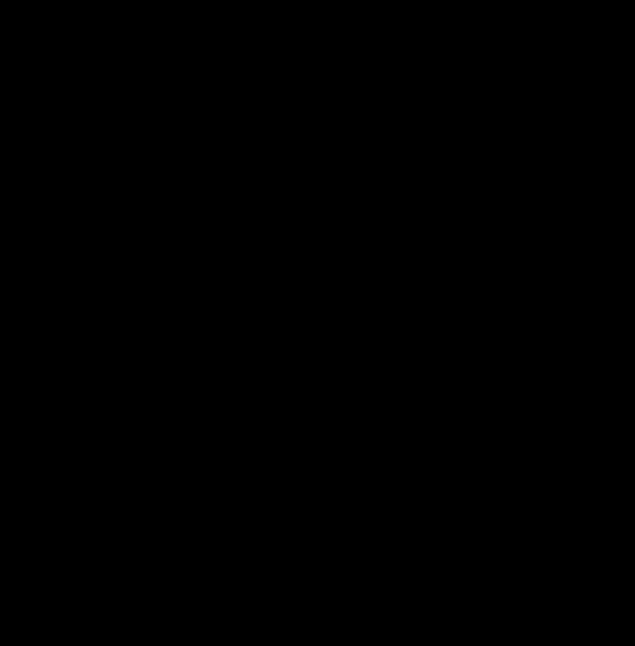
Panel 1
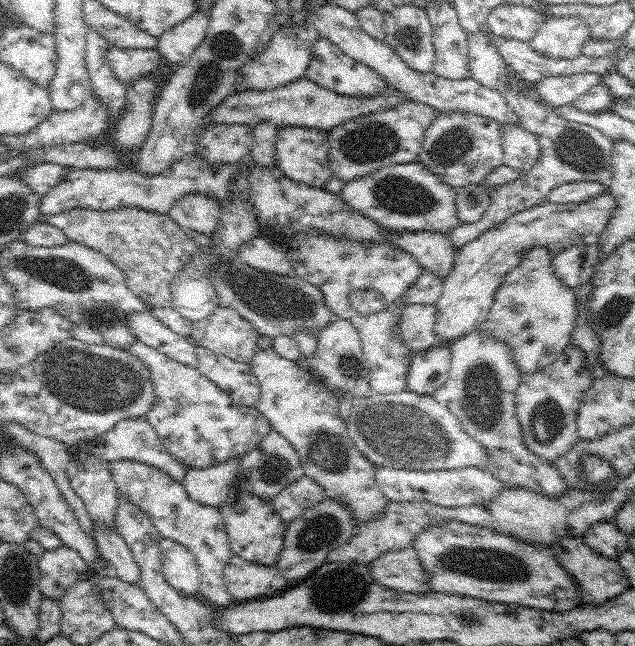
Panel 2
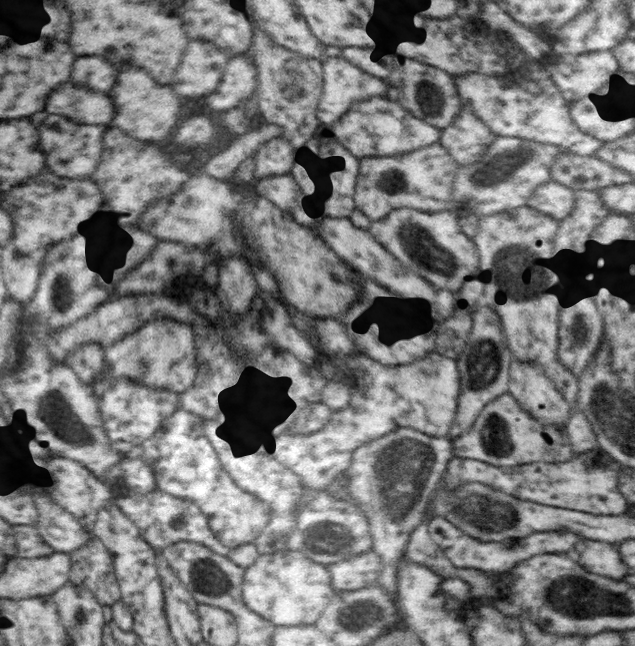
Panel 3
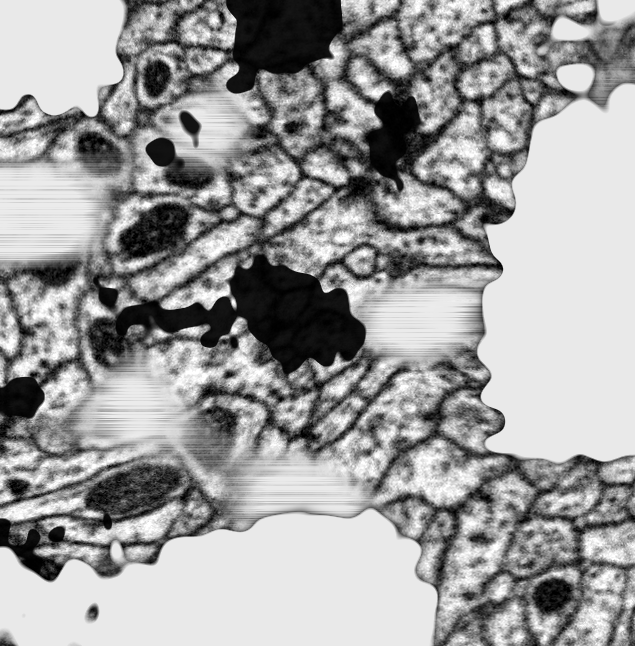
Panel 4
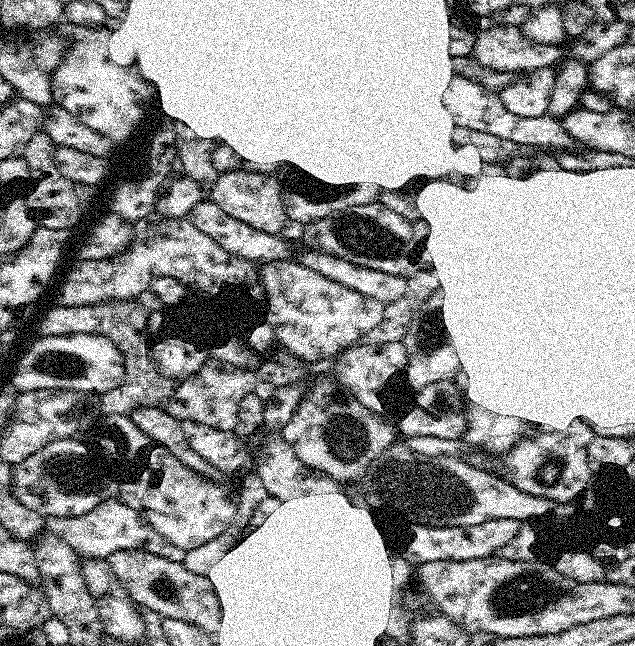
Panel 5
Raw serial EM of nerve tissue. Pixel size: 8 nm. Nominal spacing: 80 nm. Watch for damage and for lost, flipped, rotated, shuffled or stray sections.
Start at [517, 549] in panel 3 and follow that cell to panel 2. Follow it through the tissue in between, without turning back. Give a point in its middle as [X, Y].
[450, 489]

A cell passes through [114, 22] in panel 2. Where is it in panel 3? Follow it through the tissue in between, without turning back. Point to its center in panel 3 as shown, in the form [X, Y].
[88, 71]

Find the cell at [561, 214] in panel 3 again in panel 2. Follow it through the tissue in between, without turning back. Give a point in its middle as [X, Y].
[521, 149]

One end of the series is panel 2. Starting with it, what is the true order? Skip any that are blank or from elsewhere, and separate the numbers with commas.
2, 5, 4, 3

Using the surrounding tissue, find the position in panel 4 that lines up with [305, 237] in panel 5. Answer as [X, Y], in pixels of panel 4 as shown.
[223, 222]

